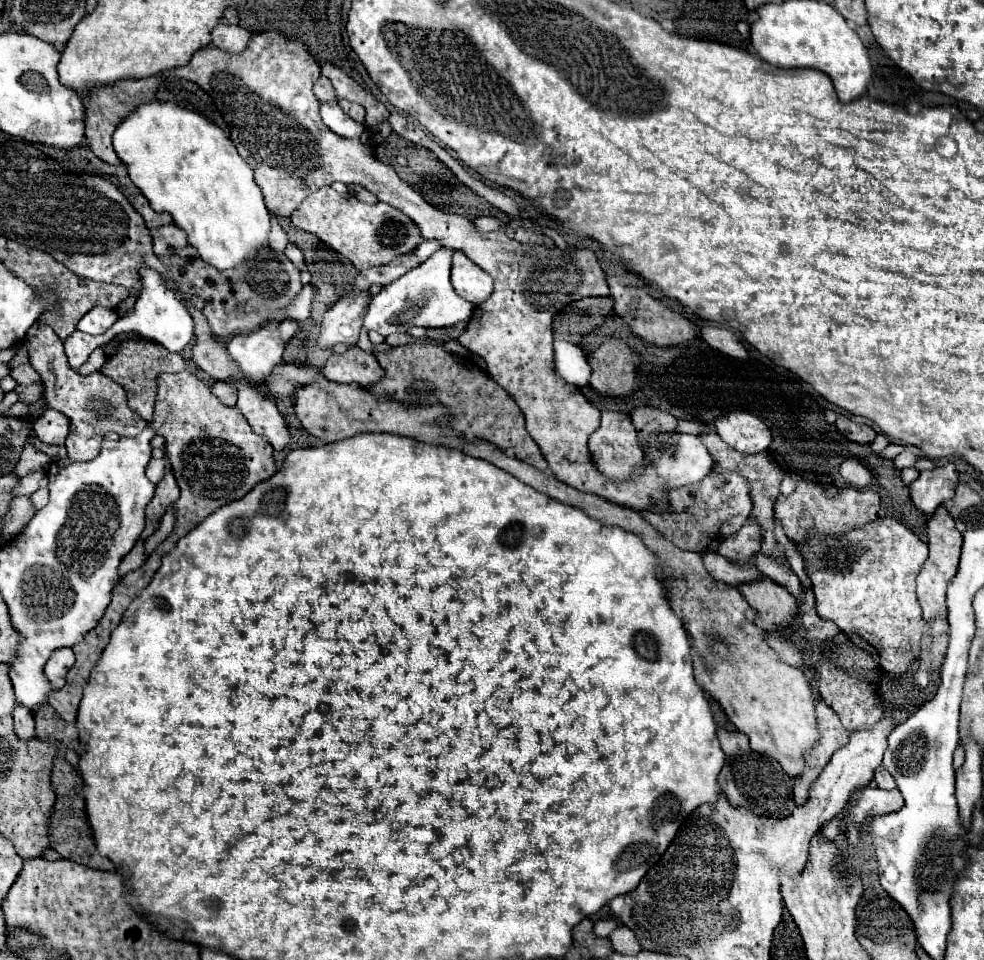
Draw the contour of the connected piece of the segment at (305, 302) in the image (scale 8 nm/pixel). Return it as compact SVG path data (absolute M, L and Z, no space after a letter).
M304 285L302 291L300 291L300 295L292 301L292 305L286 307L288 309L288 315L292 319L296 319L296 321L308 319L308 315L310 315L310 303L312 303L312 287L310 285Z

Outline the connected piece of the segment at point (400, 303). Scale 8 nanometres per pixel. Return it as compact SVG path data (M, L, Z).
M440 247L420 267L408 271L398 281L386 285L378 295L372 297L362 327L366 331L378 331L380 335L388 337L394 333L394 325L448 327L448 325L454 325L460 321L468 321L474 311L474 305L454 293L454 287L450 283L452 253L454 253L454 249Z

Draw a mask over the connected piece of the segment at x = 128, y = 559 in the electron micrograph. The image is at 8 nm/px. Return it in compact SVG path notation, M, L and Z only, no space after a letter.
M138 541L136 547L122 559L122 563L120 563L120 567L118 567L118 575L124 577L124 575L128 575L130 571L138 569L142 563L144 563L144 541Z

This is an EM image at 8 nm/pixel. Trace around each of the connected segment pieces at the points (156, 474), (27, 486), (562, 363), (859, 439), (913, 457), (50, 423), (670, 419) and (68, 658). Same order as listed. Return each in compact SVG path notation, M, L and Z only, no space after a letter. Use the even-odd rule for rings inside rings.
M152 459L148 463L148 467L146 467L146 475L148 475L148 479L152 483L160 483L162 477L164 477L164 473L166 473L166 465L164 465L162 459Z
M38 471L38 473L30 473L26 477L22 477L18 481L18 485L12 489L12 497L18 497L18 495L32 495L34 491L46 487L48 479L46 479L46 473Z
M554 341L554 371L570 385L584 387L590 379L590 365L578 345L568 341Z
M838 415L836 427L838 427L838 431L842 431L850 441L856 441L856 443L872 443L874 437L876 437L876 433L874 433L872 427L862 425L862 423L856 423L856 421L848 419L846 415Z
M906 447L896 459L894 459L894 465L898 467L898 469L904 469L904 467L914 467L914 463L920 459L920 455L916 455L916 451L914 449L910 449L910 447Z
M46 409L34 423L34 435L48 445L64 445L68 429L70 429L68 417L54 409Z
M638 407L630 413L630 417L632 417L632 423L638 431L642 449L646 449L646 443L652 435L676 431L676 425L678 425L678 419L674 415L670 415L668 411L654 409L654 407Z
M62 647L62 649L58 649L58 651L52 653L52 657L48 659L48 663L44 667L44 673L52 681L52 685L56 689L60 689L60 687L64 687L66 673L68 673L68 669L72 665L74 665L74 653L72 653L72 649L70 647Z

